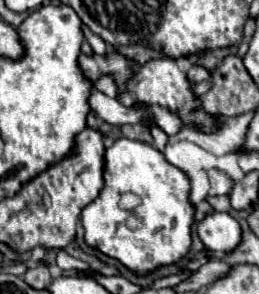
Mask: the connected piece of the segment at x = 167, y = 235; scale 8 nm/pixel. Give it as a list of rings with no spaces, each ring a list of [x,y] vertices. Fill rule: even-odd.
[[[120,137],[118,141],[114,141],[112,147],[106,149],[106,155],[104,155],[104,187],[102,187],[100,195],[90,205],[86,205],[80,219],[82,219],[82,227],[86,231],[86,235],[84,235],[86,245],[102,251],[104,255],[120,261],[132,273],[144,277],[144,275],[156,271],[158,267],[174,265],[182,257],[188,255],[188,251],[192,247],[194,213],[196,213],[196,209],[190,201],[190,179],[184,175],[184,171],[170,165],[164,159],[164,155],[158,149],[154,149],[152,145]],[[122,193],[136,193],[142,199],[142,207],[138,207],[138,217],[140,217],[142,225],[136,229],[130,229],[126,223],[130,217],[130,211],[120,209],[120,205],[118,205]]]

